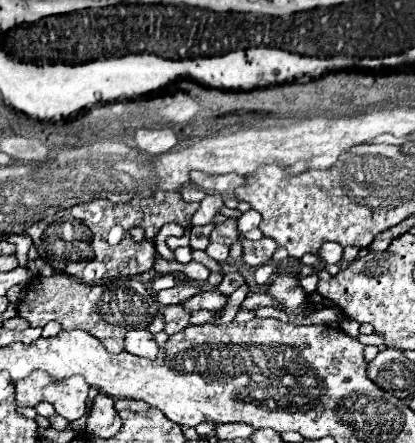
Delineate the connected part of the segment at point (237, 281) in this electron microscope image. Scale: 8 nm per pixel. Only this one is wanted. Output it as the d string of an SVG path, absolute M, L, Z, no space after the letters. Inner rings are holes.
M228 274L228 276L224 276L224 280L220 282L218 290L220 290L224 296L230 296L238 286L242 286L242 282L244 282L244 278L242 278L240 274Z

